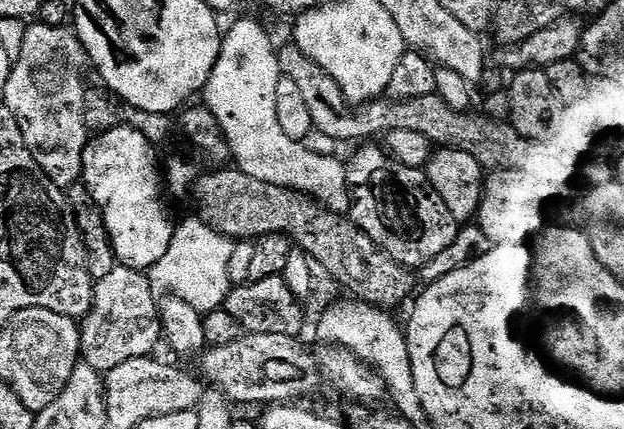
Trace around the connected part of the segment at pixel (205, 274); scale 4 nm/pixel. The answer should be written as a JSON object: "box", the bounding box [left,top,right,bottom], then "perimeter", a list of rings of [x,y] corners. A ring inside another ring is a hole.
{"box":[151,218,234,313],"perimeter":[[[200,218],[194,220],[185,220],[182,224],[178,223],[173,229],[173,237],[171,238],[171,246],[167,250],[167,254],[163,254],[163,258],[159,258],[159,262],[153,265],[151,269],[151,280],[158,289],[166,288],[164,291],[170,296],[178,296],[183,298],[183,302],[187,302],[191,306],[195,306],[195,310],[199,313],[213,312],[225,303],[225,296],[230,290],[229,275],[227,274],[227,262],[231,262],[231,250],[234,241],[229,237],[216,232],[210,224],[206,224]]]}

